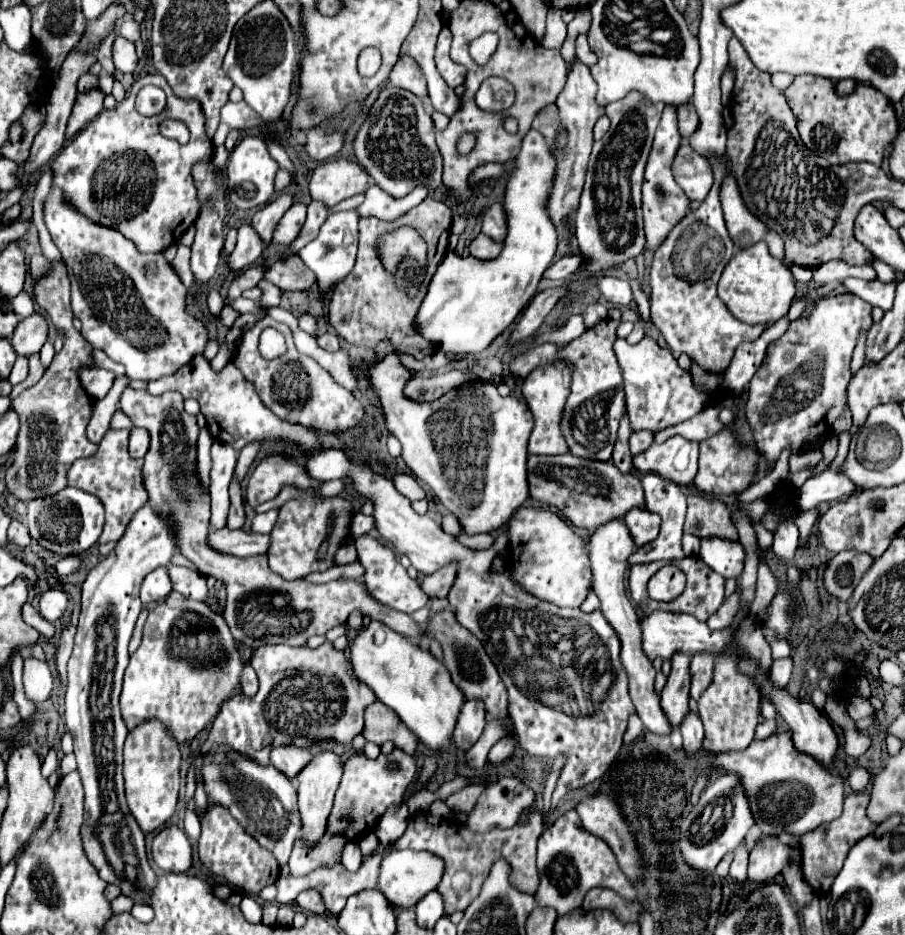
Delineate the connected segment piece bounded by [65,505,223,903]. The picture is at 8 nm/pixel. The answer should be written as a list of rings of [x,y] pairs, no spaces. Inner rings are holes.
[[[143,505],[143,509],[135,511],[123,537],[115,545],[115,549],[99,561],[87,575],[83,583],[83,601],[81,601],[81,615],[79,615],[79,625],[77,625],[77,635],[75,635],[75,647],[73,655],[67,663],[67,697],[65,697],[65,725],[71,731],[75,739],[75,757],[77,757],[77,771],[83,781],[85,789],[85,817],[83,817],[83,827],[81,827],[81,839],[83,839],[83,849],[93,863],[93,867],[99,871],[99,877],[105,879],[107,883],[115,883],[121,887],[123,895],[133,897],[133,901],[147,903],[147,897],[151,889],[155,887],[155,873],[149,867],[147,855],[145,855],[145,835],[139,829],[137,821],[131,817],[125,801],[125,791],[123,791],[123,743],[127,737],[127,727],[123,725],[121,713],[119,713],[119,693],[121,693],[121,681],[123,673],[129,663],[129,653],[127,653],[127,643],[131,639],[135,621],[141,613],[141,601],[139,601],[139,587],[147,573],[155,571],[157,567],[165,567],[175,591],[181,595],[187,595],[193,601],[205,603],[213,613],[223,615],[223,605],[217,595],[211,595],[205,575],[191,571],[187,567],[177,567],[171,563],[171,557],[177,553],[177,535],[175,535],[175,525],[167,521],[163,515],[159,515],[151,505]],[[105,841],[113,841],[113,851],[105,853]]]

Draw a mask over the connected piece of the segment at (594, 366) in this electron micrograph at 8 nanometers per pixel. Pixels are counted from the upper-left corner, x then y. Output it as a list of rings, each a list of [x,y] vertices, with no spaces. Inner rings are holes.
[[[605,319],[595,329],[585,331],[581,337],[569,341],[567,345],[557,343],[545,343],[541,347],[533,347],[527,351],[513,353],[509,361],[511,375],[527,375],[531,369],[535,369],[541,363],[549,361],[571,361],[575,365],[573,383],[571,383],[571,395],[567,397],[567,405],[561,415],[561,431],[567,441],[569,453],[585,459],[599,459],[609,461],[613,453],[613,445],[617,439],[617,427],[625,413],[625,397],[623,397],[623,381],[619,373],[619,363],[613,353],[613,343],[617,339],[615,335],[617,321]]]

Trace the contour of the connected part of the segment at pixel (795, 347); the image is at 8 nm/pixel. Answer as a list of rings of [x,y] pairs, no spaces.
[[[853,293],[825,297],[817,301],[811,315],[791,321],[785,335],[769,343],[767,355],[751,379],[749,401],[745,409],[757,449],[761,455],[765,455],[767,463],[773,465],[785,447],[793,447],[793,451],[797,451],[805,441],[823,439],[831,433],[833,421],[845,409],[845,389],[851,379],[849,363],[851,363],[853,349],[857,345],[859,333],[869,331],[869,327],[873,325],[871,311],[873,311],[873,305],[869,305],[867,301],[859,299]]]

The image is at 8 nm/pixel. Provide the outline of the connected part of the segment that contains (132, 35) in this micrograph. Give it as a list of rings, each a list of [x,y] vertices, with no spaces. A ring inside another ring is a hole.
[[[127,17],[127,21],[123,21],[123,25],[119,25],[119,33],[125,35],[125,37],[127,37],[129,41],[133,41],[133,43],[141,37],[139,25],[137,25],[133,19],[129,19],[129,17]]]

